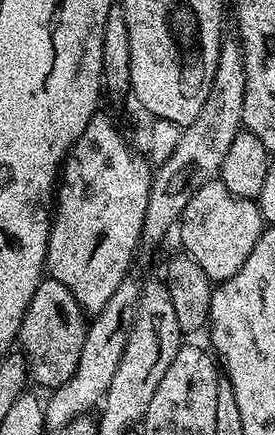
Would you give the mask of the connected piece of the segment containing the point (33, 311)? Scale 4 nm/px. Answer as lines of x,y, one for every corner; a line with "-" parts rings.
42,279
36,286
36,294
32,294
28,302
28,310
24,310
16,341
17,347
26,357
30,380
46,388
45,390
64,386
64,382
68,382
68,378
76,374
76,366
84,350
87,327
87,313
83,312
80,302
72,298
72,290
68,290
64,282

